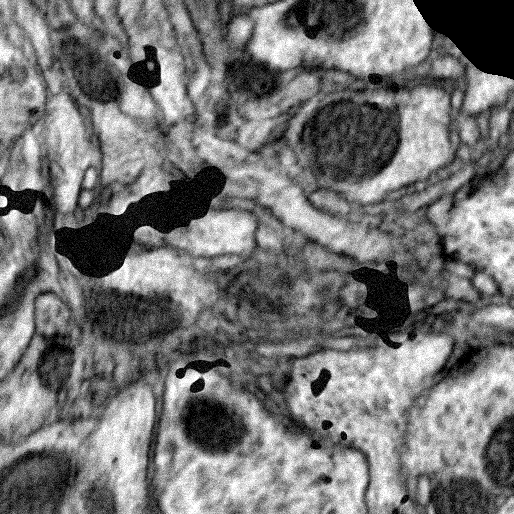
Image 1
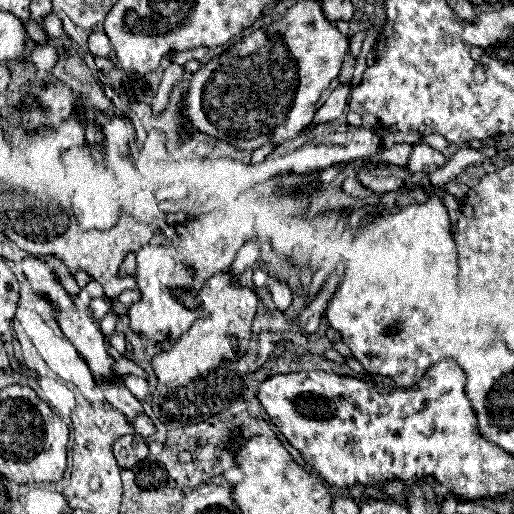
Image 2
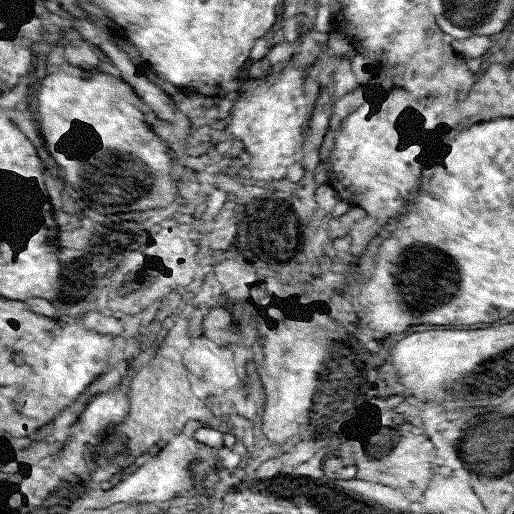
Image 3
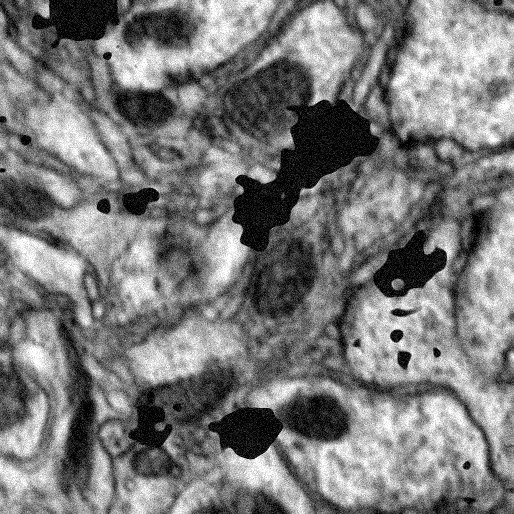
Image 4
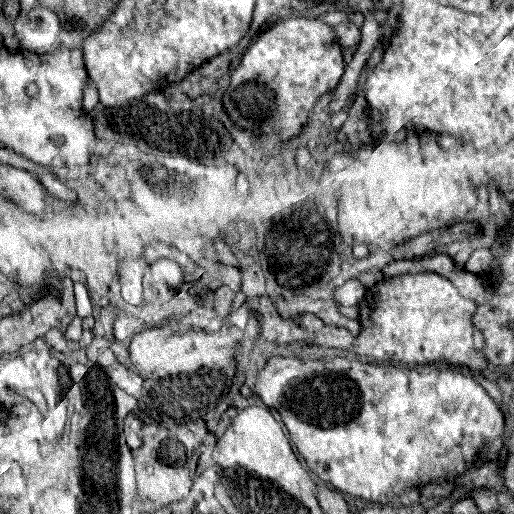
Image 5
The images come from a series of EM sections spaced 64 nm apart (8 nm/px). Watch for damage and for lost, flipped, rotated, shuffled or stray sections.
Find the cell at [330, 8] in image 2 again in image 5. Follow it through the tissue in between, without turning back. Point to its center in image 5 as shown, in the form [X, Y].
[350, 35]

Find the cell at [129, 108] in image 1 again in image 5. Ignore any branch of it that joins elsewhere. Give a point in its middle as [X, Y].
[13, 184]

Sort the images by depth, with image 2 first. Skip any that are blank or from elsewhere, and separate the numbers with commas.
2, 1, 4, 3, 5

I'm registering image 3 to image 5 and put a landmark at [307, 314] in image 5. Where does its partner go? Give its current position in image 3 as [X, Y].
[325, 248]

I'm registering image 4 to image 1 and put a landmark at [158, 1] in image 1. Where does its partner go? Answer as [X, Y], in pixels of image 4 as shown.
[17, 77]

